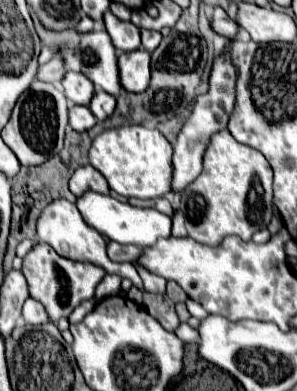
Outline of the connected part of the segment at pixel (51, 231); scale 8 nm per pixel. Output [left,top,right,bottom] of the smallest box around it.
[38,200,142,288]

